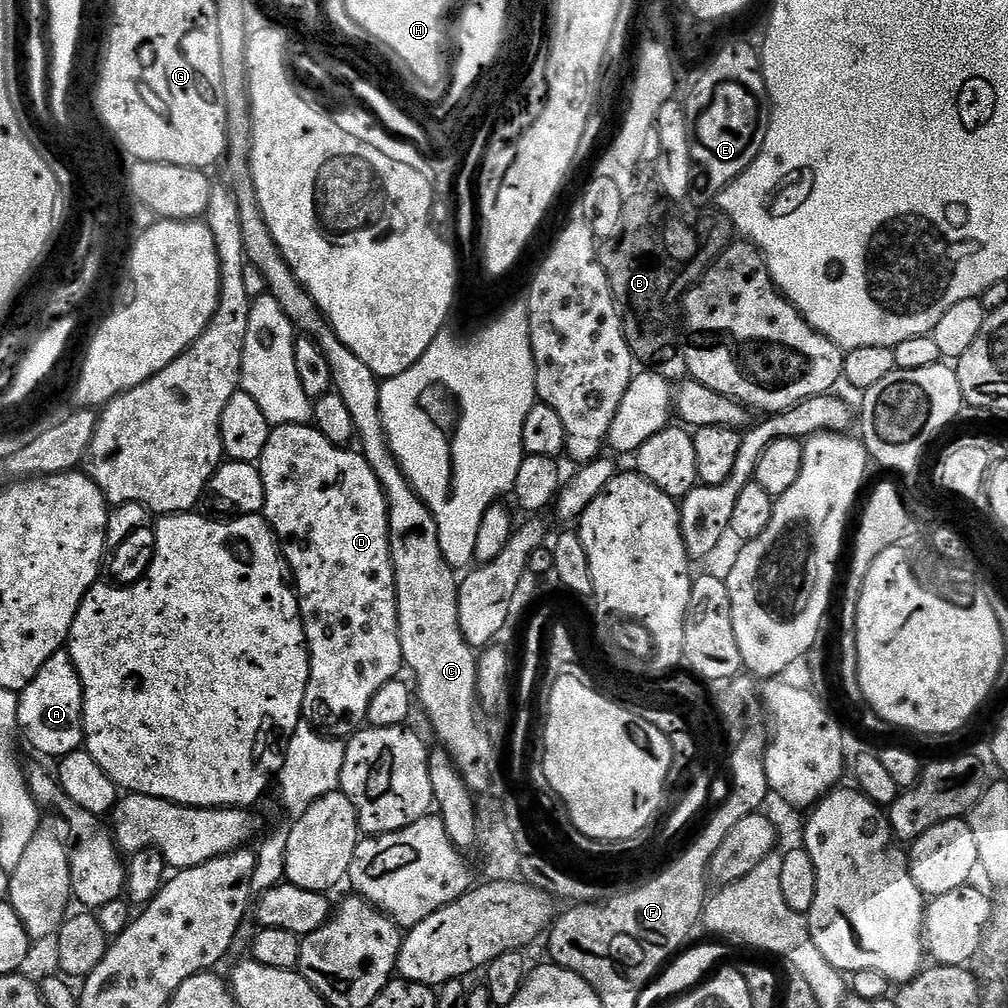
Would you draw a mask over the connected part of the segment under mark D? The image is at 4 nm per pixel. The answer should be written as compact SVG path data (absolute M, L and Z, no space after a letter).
M311 423L281 424L273 427L270 438L266 442L266 450L262 450L260 455L258 467L262 474L262 486L266 486L266 502L262 515L272 528L283 559L290 569L290 576L294 581L294 591L300 601L300 617L304 623L304 633L308 639L310 678L304 695L303 719L311 724L317 732L323 732L333 738L351 737L367 721L370 700L374 698L374 694L378 694L378 690L382 690L382 686L386 686L386 682L397 679L405 667L400 631L398 630L396 579L392 569L392 555L388 541L388 503L384 497L384 491L378 478L374 478L374 470L370 470L366 458L360 455L359 451L353 450L351 447L334 446L334 442L322 438L322 434Z

